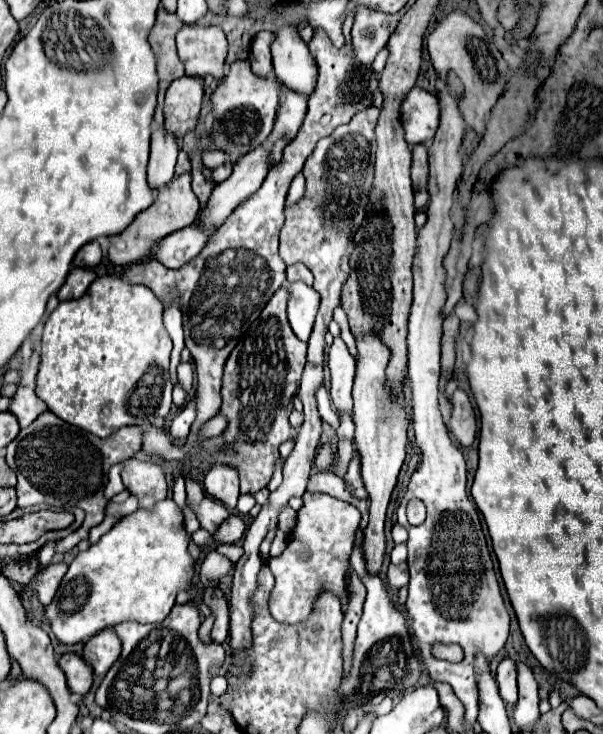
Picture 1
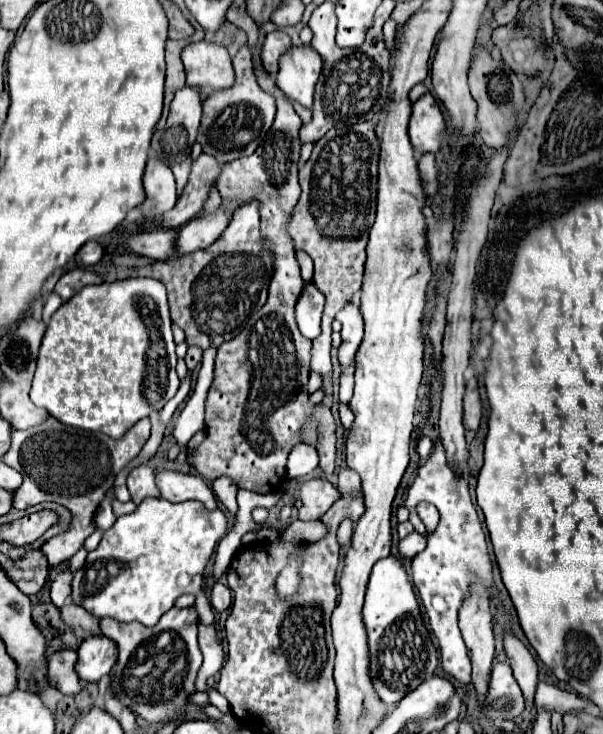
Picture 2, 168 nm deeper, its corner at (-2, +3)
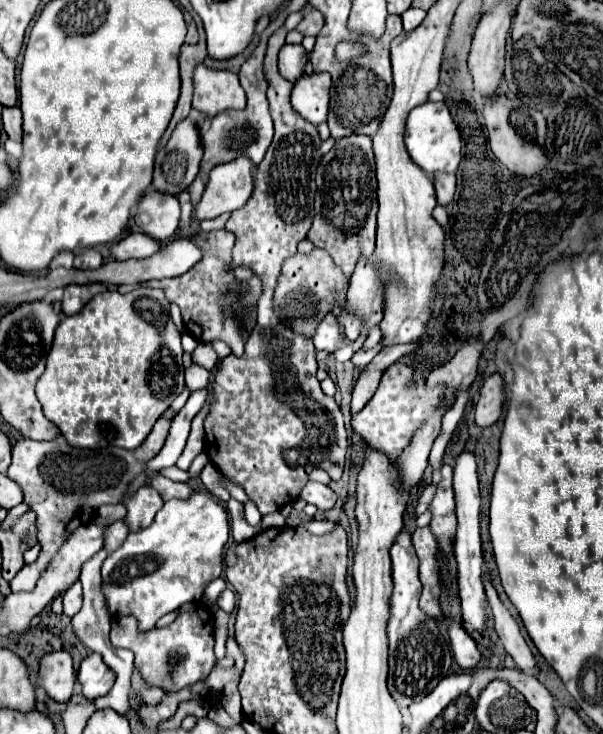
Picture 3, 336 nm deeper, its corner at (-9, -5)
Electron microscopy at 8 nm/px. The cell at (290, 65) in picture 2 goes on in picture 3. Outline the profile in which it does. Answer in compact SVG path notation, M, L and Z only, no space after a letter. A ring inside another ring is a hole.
M310 73L302 75L294 83L292 107L312 125L320 125L328 119L332 79L328 73Z

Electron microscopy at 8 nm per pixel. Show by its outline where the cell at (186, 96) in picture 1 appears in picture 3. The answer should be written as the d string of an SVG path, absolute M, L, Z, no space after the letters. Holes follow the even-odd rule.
M190 119L180 121L168 145L160 173L154 177L154 189L166 195L178 195L190 187L202 161L202 145L196 125Z

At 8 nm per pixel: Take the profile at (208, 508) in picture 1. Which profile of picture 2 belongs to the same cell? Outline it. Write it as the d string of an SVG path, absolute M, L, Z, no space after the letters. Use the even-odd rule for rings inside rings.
M159 471L157 473L157 487L161 491L161 497L165 497L171 503L181 501L201 501L209 511L217 509L217 499L209 485L199 475L185 475L179 471Z

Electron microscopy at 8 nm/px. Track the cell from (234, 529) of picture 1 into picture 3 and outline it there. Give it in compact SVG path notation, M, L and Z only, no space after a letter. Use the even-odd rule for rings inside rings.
M192 491L188 499L166 501L164 507L156 513L152 525L142 531L130 533L124 545L118 551L110 553L102 565L102 589L106 595L110 615L134 615L138 619L138 629L150 631L154 629L156 621L166 613L176 611L184 603L200 601L204 587L222 573L224 545L228 541L228 535L228 513L210 491Z

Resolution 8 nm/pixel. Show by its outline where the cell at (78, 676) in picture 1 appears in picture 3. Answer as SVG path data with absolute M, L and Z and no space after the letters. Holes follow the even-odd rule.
M66 651L46 653L40 659L38 685L42 685L54 701L58 701L58 703L68 701L72 697L74 685L76 685L76 671L72 667L70 653L66 653Z

